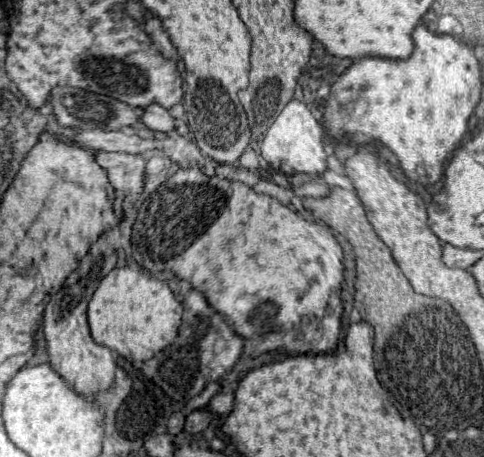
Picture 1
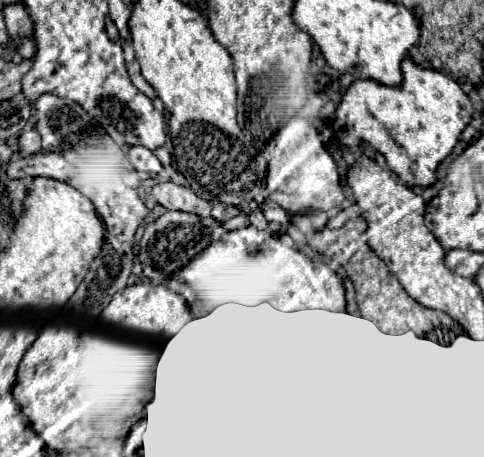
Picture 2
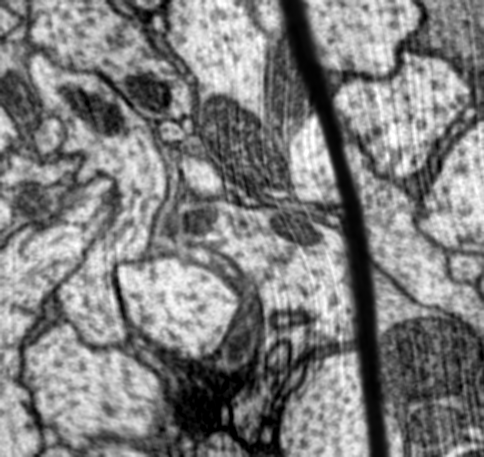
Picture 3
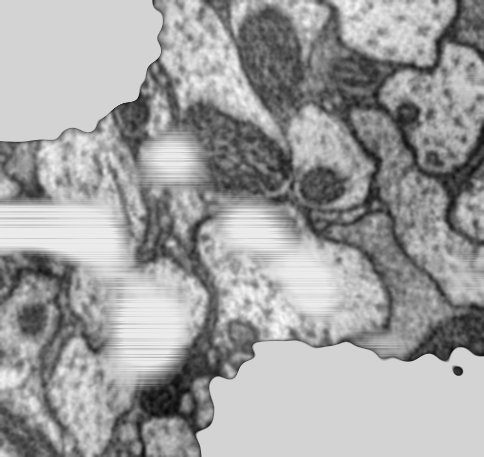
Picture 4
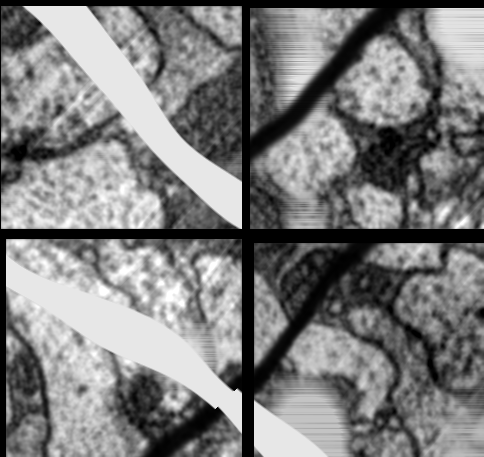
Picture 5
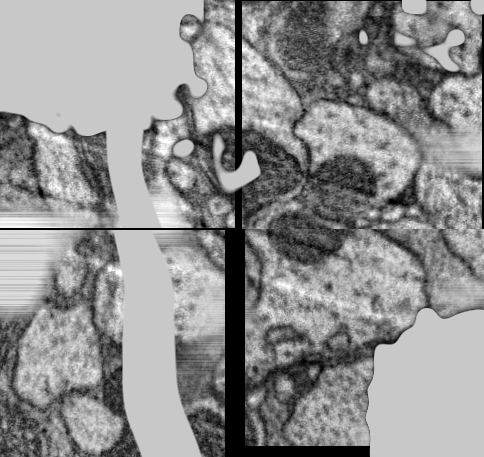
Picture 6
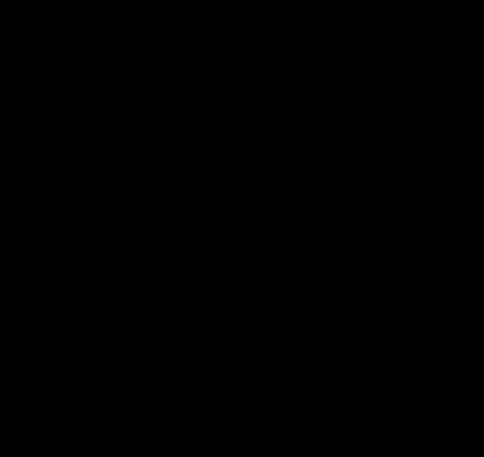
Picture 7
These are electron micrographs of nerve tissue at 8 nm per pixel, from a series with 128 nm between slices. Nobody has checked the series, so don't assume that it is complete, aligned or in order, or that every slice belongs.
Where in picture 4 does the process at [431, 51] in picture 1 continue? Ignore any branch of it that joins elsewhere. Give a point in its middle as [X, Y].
[446, 111]

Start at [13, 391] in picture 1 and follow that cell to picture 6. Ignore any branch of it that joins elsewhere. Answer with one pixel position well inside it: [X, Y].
[60, 351]

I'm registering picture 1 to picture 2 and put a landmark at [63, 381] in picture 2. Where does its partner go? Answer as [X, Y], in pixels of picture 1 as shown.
[56, 411]

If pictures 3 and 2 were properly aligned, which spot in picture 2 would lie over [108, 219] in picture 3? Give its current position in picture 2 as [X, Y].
[94, 251]

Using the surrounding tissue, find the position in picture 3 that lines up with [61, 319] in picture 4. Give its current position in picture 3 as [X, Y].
[52, 297]

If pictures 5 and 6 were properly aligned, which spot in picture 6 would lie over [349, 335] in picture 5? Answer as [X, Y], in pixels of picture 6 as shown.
[367, 118]

